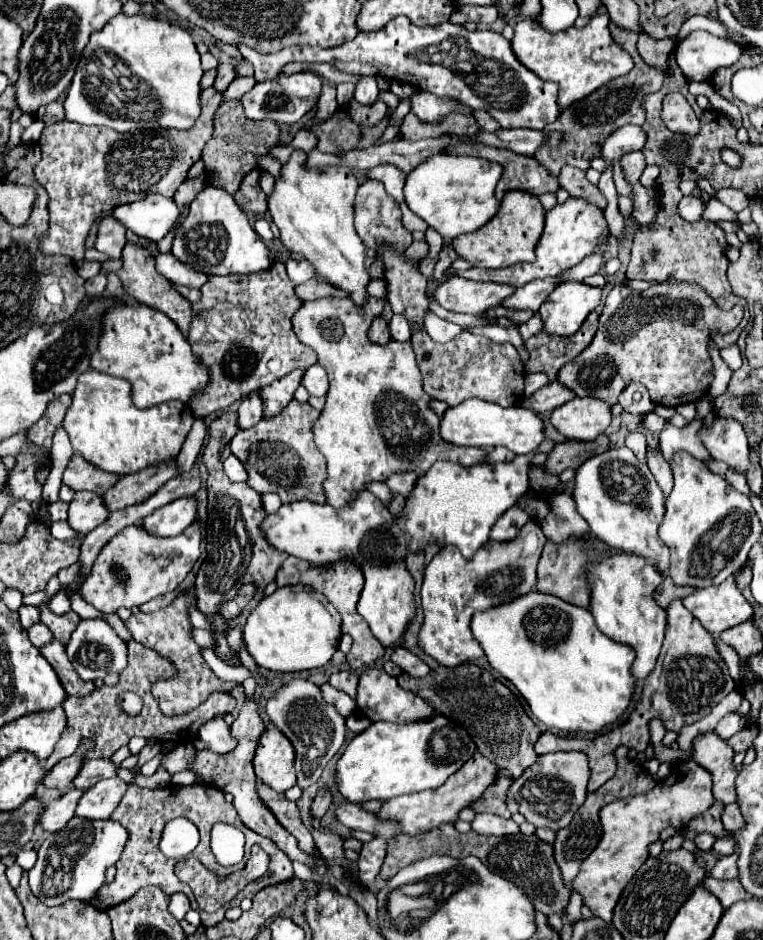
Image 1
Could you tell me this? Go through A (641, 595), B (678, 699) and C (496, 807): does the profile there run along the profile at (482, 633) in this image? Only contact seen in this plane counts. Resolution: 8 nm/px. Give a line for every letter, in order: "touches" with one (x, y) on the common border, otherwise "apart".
A: touches (615, 641)
B: touches (606, 728)
C: apart

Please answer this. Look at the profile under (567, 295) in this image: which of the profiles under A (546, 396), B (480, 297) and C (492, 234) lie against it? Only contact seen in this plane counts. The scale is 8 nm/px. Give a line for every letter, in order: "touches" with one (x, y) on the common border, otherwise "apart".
A: apart
B: apart
C: apart

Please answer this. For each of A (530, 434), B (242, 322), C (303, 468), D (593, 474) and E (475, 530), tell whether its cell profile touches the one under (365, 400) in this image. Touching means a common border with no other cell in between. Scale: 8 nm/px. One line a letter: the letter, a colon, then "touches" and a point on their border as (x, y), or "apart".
A: touches (454, 444)
B: touches (298, 338)
C: touches (322, 455)
D: apart
E: touches (450, 461)

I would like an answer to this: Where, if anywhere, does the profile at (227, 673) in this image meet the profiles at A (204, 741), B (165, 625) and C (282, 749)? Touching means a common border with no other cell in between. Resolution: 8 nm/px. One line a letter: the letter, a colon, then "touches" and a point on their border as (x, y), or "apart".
A: apart
B: touches (212, 669)
C: apart

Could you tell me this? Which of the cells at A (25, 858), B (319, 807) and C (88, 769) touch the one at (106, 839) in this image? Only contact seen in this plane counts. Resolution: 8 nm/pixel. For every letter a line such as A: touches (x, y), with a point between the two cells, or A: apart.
A: touches (35, 861)
B: apart
C: apart

